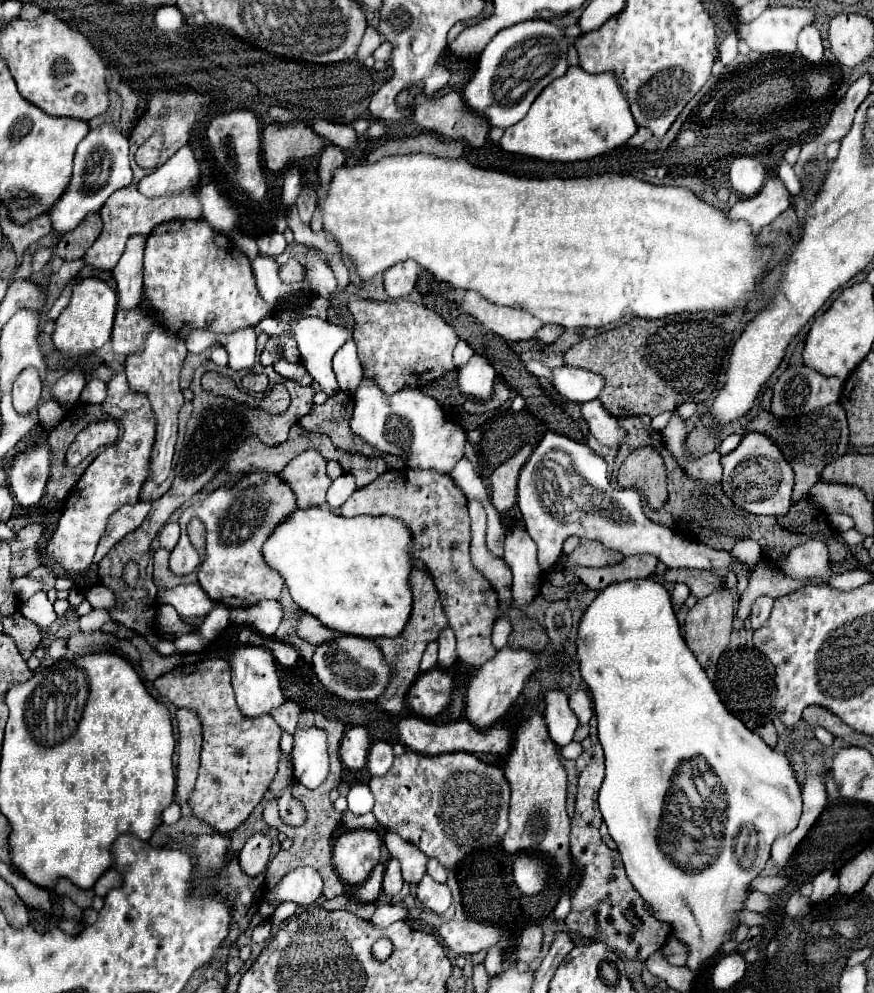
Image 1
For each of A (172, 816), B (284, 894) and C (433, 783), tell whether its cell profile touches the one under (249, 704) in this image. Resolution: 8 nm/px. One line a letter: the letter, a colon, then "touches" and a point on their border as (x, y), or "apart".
A: apart
B: apart
C: apart

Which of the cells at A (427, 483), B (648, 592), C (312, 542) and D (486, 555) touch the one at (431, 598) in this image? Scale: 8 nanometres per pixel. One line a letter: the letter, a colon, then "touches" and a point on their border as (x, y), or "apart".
A: touches (438, 594)
B: apart
C: touches (411, 609)
D: apart

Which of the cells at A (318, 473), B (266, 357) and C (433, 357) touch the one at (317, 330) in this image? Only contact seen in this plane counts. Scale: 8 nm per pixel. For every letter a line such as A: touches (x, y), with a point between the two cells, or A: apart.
A: apart
B: touches (293, 338)
C: touches (353, 331)

